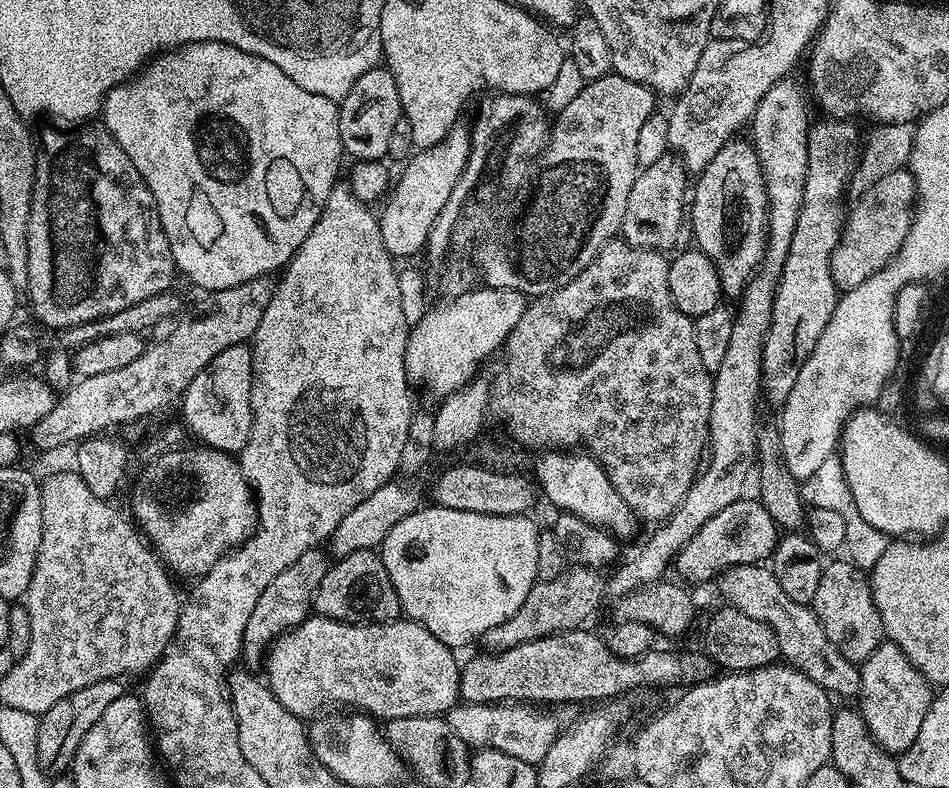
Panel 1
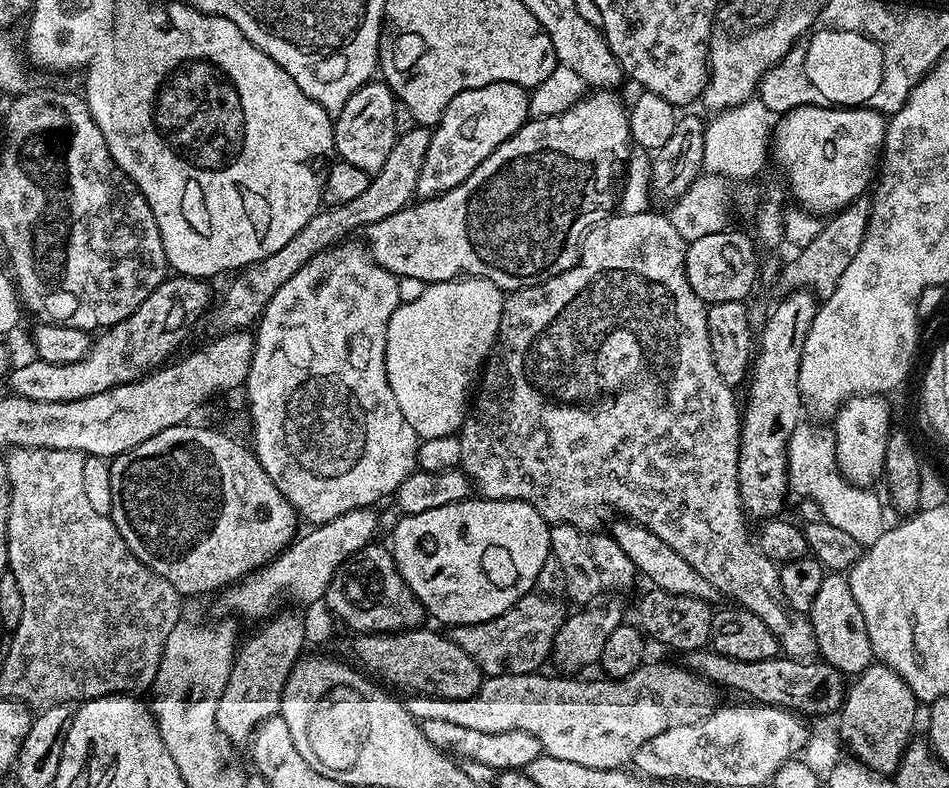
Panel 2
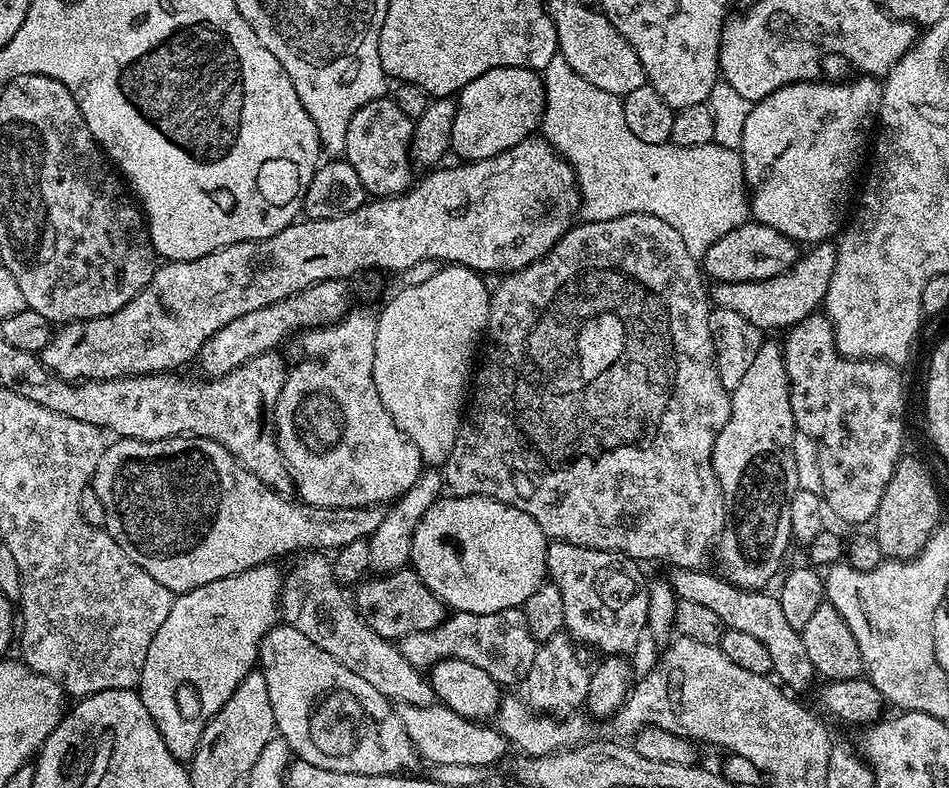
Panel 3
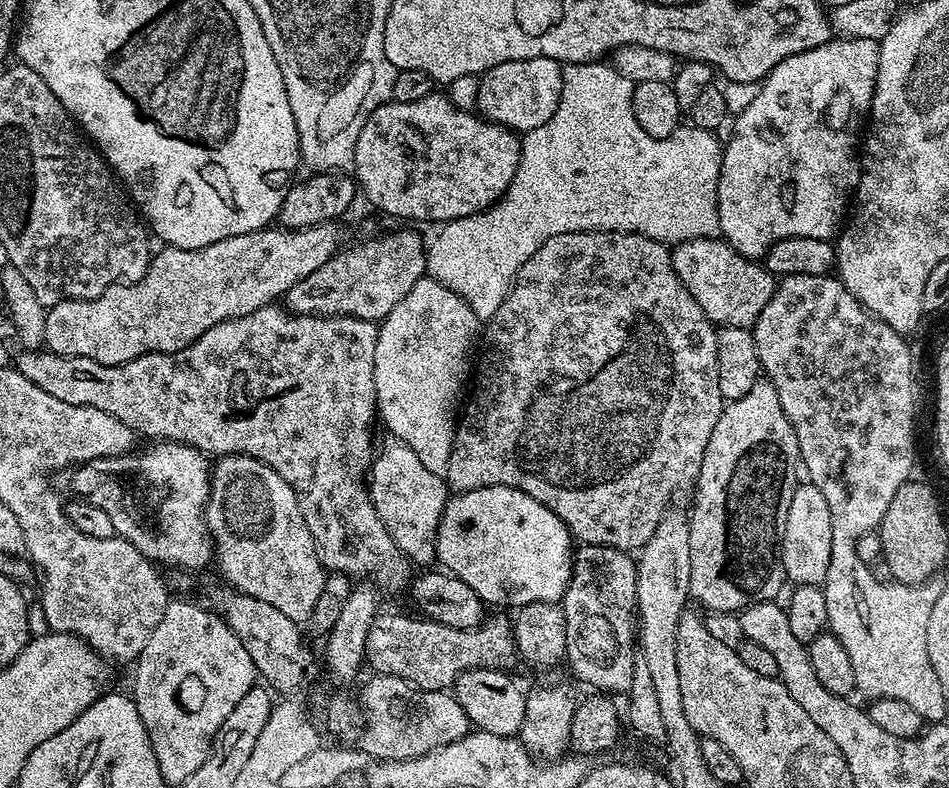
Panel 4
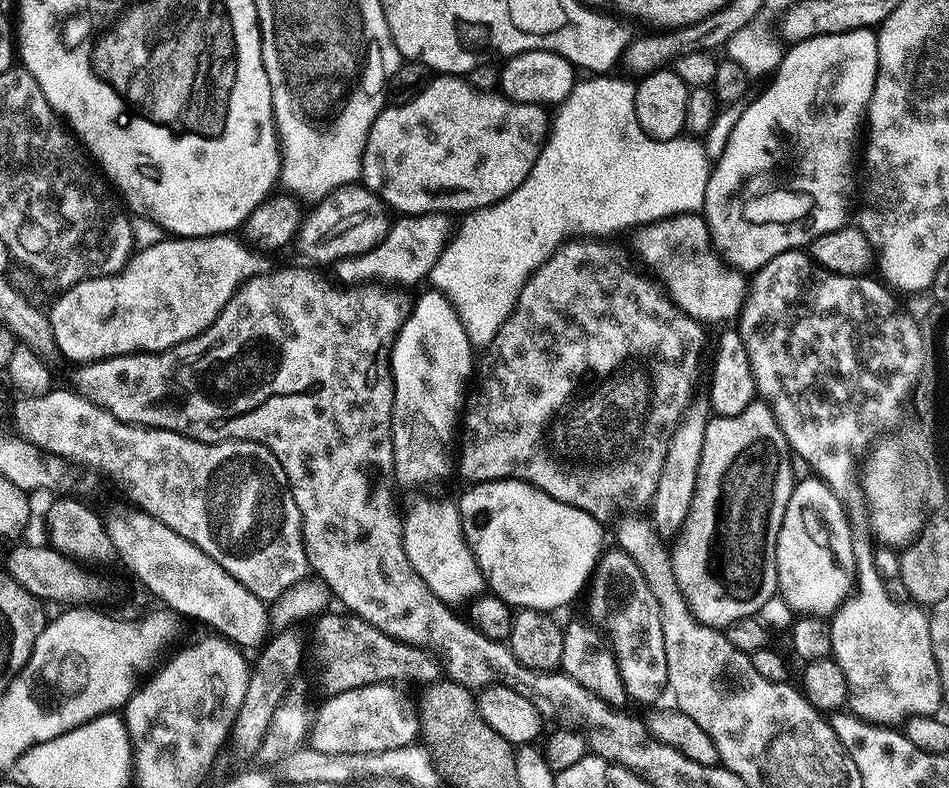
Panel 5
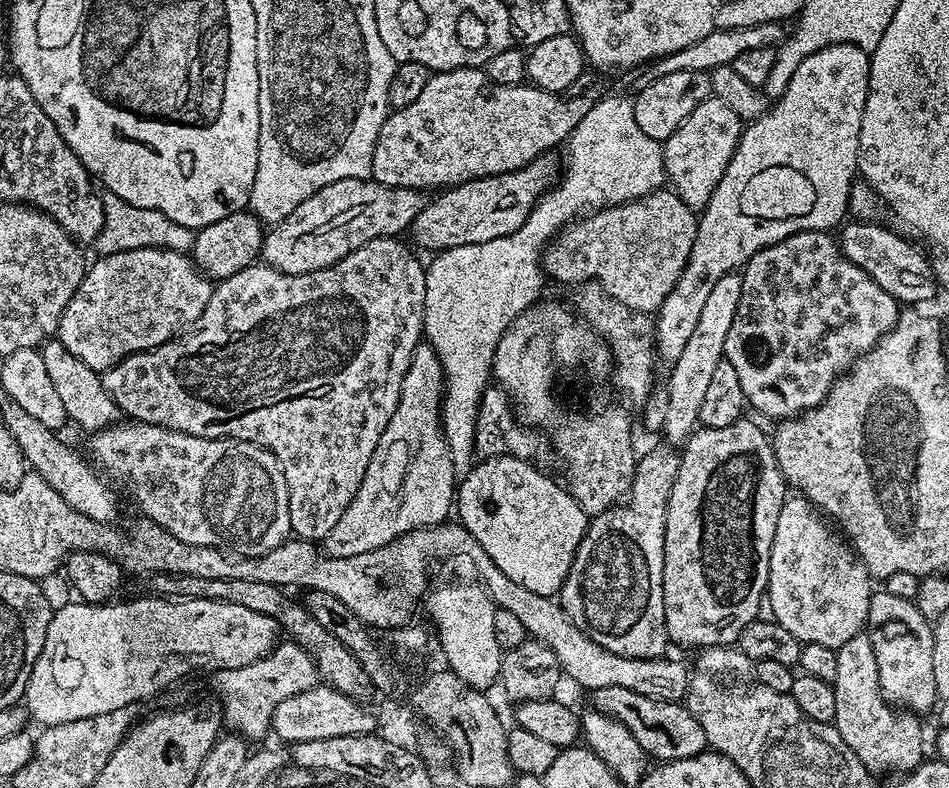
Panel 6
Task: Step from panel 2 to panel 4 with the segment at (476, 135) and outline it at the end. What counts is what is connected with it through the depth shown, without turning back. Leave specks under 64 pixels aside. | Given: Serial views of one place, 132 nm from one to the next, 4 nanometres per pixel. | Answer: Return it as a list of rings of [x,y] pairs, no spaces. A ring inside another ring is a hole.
[[[530,58],[502,62],[480,76],[478,88],[478,112],[485,120],[501,124],[517,134],[523,134],[550,122],[558,102],[562,98],[562,74],[560,61],[554,58]]]

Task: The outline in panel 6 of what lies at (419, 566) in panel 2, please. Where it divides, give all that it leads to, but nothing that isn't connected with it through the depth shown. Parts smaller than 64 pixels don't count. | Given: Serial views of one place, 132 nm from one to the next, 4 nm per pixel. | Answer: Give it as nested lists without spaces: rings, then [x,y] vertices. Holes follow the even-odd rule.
[[[513,456],[481,459],[459,481],[454,508],[459,523],[482,546],[494,566],[506,574],[506,578],[518,582],[518,586],[526,586],[526,590],[534,590],[534,594],[555,597],[566,582],[582,538],[588,533],[590,517],[584,513],[582,506],[578,506],[578,502],[561,481],[559,484],[558,481],[551,480],[542,469],[536,467],[540,466],[531,460]]]

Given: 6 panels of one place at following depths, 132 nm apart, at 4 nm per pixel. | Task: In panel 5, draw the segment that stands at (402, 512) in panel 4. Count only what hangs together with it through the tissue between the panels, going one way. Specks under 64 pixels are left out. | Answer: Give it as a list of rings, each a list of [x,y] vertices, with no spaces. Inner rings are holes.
[[[422,500],[402,520],[402,539],[410,566],[443,604],[467,605],[485,591],[484,575],[460,525],[460,510],[448,500]]]

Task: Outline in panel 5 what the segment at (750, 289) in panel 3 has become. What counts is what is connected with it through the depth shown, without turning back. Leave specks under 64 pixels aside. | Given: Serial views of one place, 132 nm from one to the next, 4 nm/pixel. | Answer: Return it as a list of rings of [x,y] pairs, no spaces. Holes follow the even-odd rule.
[[[682,212],[679,216],[667,216],[664,220],[639,225],[631,235],[637,258],[649,268],[647,271],[658,281],[668,299],[687,316],[705,325],[714,320],[732,322],[739,317],[746,291],[745,273],[727,266],[716,255],[703,215]]]

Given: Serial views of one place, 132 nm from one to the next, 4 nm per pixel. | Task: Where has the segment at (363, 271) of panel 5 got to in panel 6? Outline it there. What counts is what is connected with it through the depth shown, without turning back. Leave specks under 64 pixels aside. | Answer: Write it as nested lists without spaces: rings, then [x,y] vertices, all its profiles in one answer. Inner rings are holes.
[[[545,154],[513,172],[454,184],[433,195],[422,214],[418,214],[412,223],[410,236],[416,239],[415,247],[435,254],[443,252],[445,248],[490,242],[494,238],[514,234],[524,225],[540,197],[556,183],[562,166],[554,157]]]

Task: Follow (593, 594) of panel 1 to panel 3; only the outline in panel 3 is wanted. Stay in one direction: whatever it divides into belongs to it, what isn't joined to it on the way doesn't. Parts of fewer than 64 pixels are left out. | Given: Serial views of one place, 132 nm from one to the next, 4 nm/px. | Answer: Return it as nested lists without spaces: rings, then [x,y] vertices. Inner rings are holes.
[[[523,607],[498,610],[494,614],[470,614],[452,612],[434,630],[418,630],[418,634],[406,634],[398,641],[398,647],[410,666],[421,670],[431,670],[443,660],[465,660],[474,662],[481,670],[486,670],[490,678],[501,686],[519,685],[530,674],[538,642],[526,626]]]

